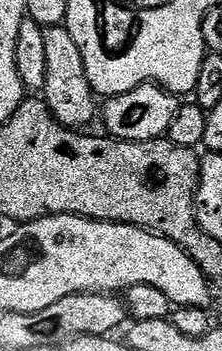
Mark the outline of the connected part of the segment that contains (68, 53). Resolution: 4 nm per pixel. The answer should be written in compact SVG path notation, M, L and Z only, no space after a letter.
M48 26L45 36L45 88L41 97L47 104L52 116L68 130L76 132L87 128L97 118L97 95L89 84L89 76L85 76L85 60L81 60L81 48L73 41L73 36L63 26Z

